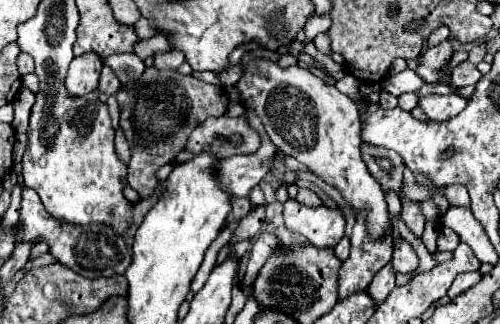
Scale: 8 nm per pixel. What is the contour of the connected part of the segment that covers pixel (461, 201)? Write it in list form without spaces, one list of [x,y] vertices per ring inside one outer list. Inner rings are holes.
[[[451,184],[445,188],[445,196],[451,206],[469,206],[469,194],[467,194],[465,186]]]

